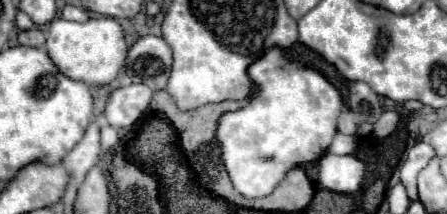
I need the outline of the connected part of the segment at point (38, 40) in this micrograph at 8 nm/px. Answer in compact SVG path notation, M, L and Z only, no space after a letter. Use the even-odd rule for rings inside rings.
M29 29L29 31L21 31L19 33L19 43L27 45L27 47L37 47L41 49L45 45L45 33L41 29Z

